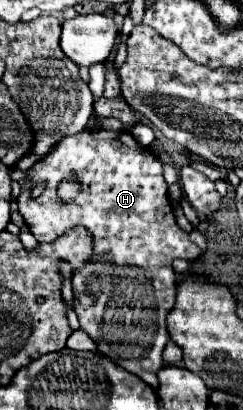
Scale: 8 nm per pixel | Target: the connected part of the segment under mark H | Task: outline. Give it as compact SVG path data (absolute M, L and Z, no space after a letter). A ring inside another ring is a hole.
M79 132L61 140L51 156L29 168L29 186L21 188L17 204L19 214L25 218L25 224L29 226L37 242L53 242L77 224L83 224L95 234L97 246L101 246L97 250L101 254L95 254L95 260L85 264L85 268L73 276L73 306L81 322L81 330L85 330L95 340L97 350L101 354L107 354L115 364L119 364L127 372L133 372L135 376L145 380L153 390L157 390L157 372L163 368L161 354L169 340L167 314L175 306L177 274L173 272L171 262L173 256L187 256L187 260L195 260L201 256L201 248L193 244L189 240L189 234L181 230L175 222L171 204L167 200L167 182L163 178L161 160L149 148L141 146L129 132ZM63 180L77 180L81 184L81 192L69 202L63 202L57 194L57 186ZM39 182L45 182L47 186L41 192L41 196L31 198L31 192ZM105 234L109 234L109 250L103 248L99 238Z

